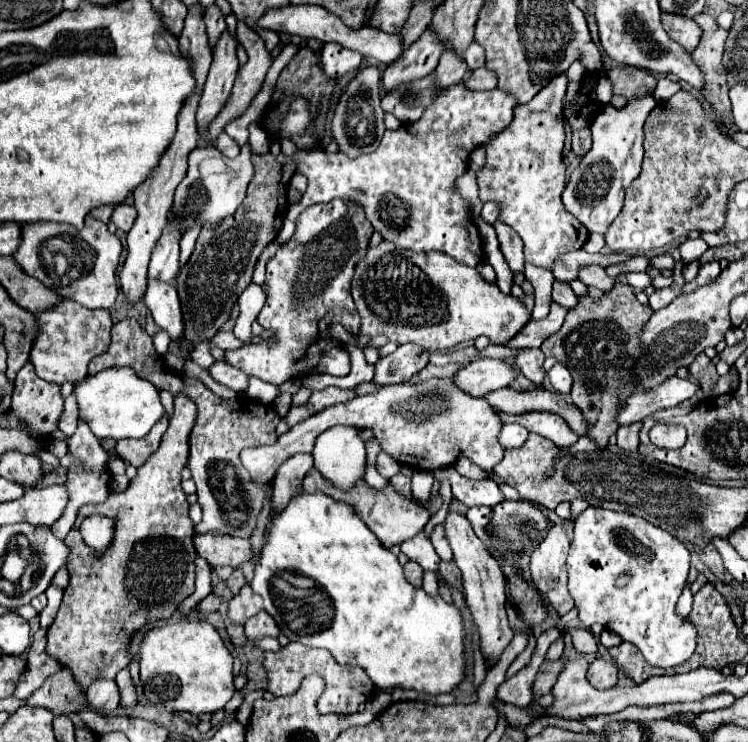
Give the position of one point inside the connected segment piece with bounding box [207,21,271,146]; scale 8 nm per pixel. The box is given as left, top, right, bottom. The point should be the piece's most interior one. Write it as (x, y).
(250, 78)

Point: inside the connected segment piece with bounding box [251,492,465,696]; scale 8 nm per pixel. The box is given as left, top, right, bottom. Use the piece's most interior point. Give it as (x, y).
(328, 583)

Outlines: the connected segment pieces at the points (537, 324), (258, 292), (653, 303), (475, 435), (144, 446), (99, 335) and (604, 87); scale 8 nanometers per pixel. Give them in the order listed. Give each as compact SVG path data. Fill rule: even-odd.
M553 302L547 318L529 320L527 326L507 346L519 348L519 350L523 350L523 348L541 348L543 340L547 340L551 334L555 334L561 328L561 324L565 320L565 314L567 314L567 310Z
M251 284L237 300L239 304L239 316L233 328L233 334L241 340L241 342L249 342L251 338L251 324L257 318L257 314L261 312L263 304L265 304L265 294L257 284Z
M678 261L673 269L674 282L667 288L657 289L649 296L649 305L654 310L660 310L665 306L668 306L678 295L682 292L682 288L685 285L685 280L682 276L683 262Z
M429 378L419 384L401 382L383 386L377 392L357 396L351 402L329 406L305 422L295 424L289 432L279 436L277 444L273 446L245 448L241 452L241 462L251 472L255 482L271 482L277 468L287 458L297 452L313 452L315 438L337 424L371 428L387 454L415 470L447 468L453 466L461 456L473 460L485 470L493 470L493 466L503 458L503 446L499 444L503 420L499 418L499 412L493 410L485 398L473 398L471 394L465 394L453 384L451 378Z
M167 414L153 426L153 430L139 438L139 440L119 440L115 446L115 452L119 454L119 458L123 458L125 462L129 462L131 466L139 468L141 462L145 462L159 446L159 440L163 436L163 432L167 430Z
M63 298L61 304L43 314L35 314L35 318L39 320L39 336L35 338L29 360L33 362L37 374L47 382L71 382L75 386L87 376L89 362L103 354L111 344L109 332L113 322L109 310L89 310L73 300Z
M601 80L595 94L597 94L597 100L599 100L601 104L609 104L611 98L613 98L613 86L611 86L611 82L609 82L609 80Z

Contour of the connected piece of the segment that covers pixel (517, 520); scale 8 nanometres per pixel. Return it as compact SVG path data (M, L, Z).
M505 500L493 508L493 532L511 542L511 550L527 548L537 540L541 530L547 530L547 516L531 502Z

